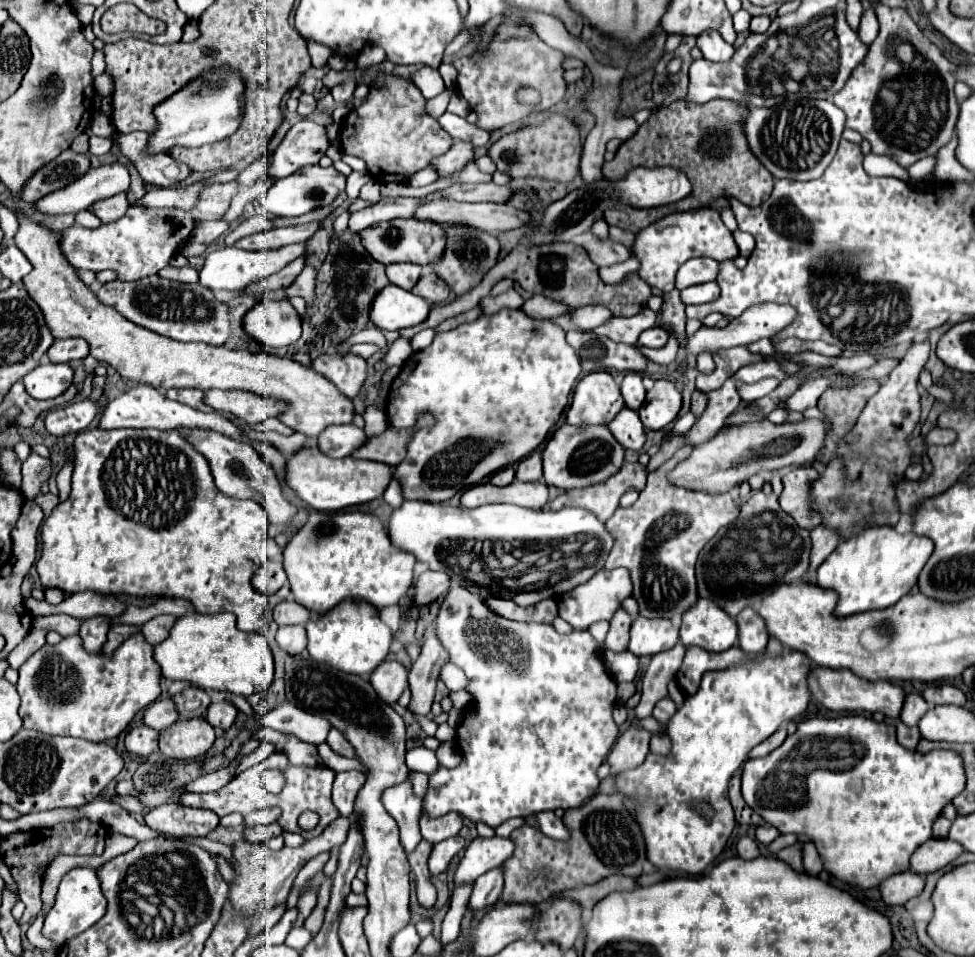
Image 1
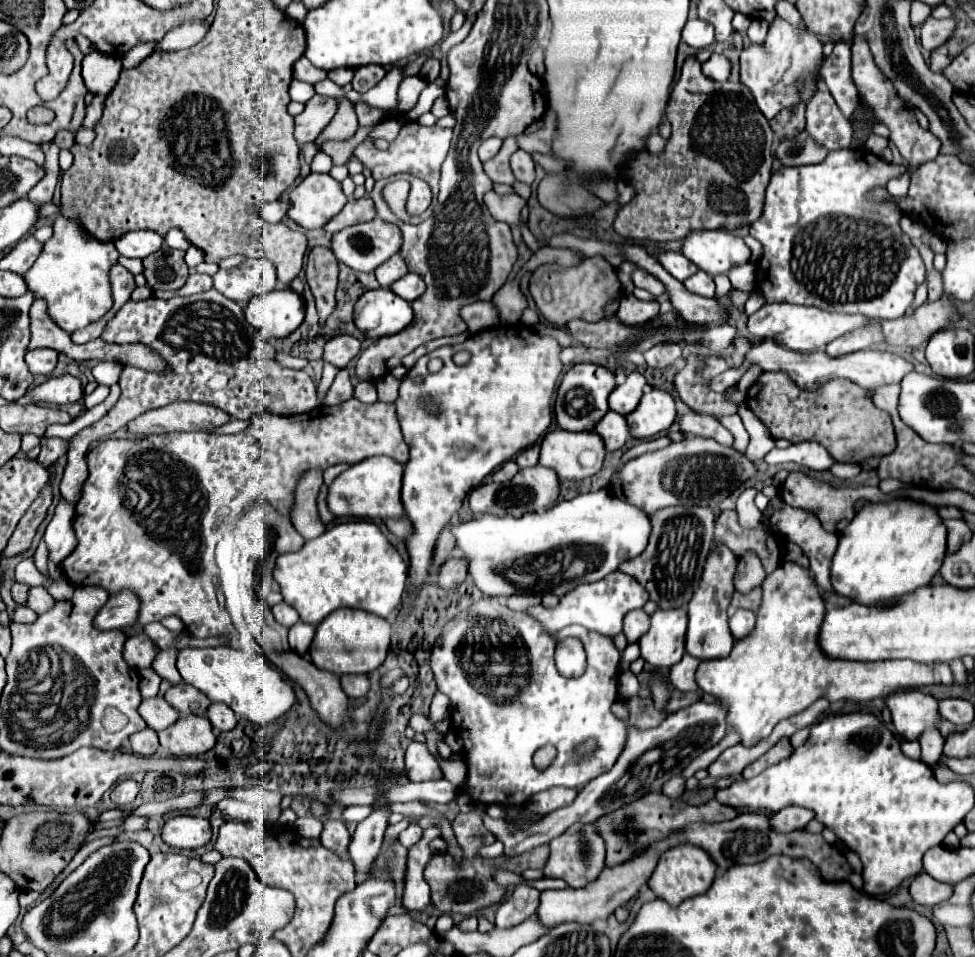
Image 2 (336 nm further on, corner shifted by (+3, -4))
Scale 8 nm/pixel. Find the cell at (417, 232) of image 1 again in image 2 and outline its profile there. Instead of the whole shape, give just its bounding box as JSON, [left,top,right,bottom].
[330,217,402,271]

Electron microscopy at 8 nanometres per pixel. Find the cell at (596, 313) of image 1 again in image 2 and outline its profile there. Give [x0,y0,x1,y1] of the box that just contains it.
[616,295,660,325]

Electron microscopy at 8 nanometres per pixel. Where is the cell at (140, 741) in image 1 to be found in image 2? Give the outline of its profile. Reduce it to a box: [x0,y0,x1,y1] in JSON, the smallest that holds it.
[130,727,160,757]

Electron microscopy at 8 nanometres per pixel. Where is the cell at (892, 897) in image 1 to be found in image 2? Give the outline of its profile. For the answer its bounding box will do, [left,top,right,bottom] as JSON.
[910,873,954,907]

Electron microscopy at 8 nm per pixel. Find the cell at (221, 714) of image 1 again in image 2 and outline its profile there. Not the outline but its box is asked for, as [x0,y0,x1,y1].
[208,703,238,731]

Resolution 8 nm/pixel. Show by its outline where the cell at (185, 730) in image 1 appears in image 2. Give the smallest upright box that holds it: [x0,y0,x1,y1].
[158,715,216,757]

